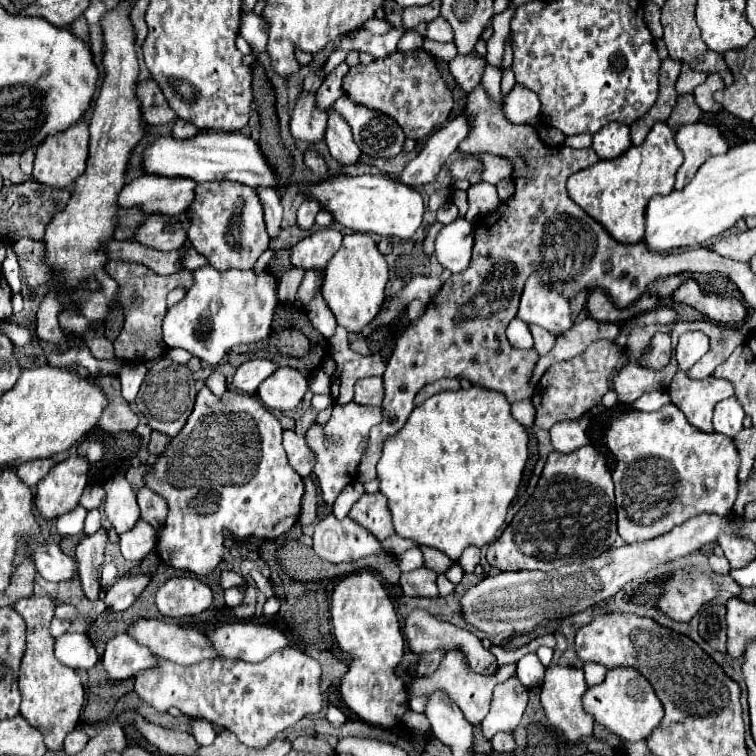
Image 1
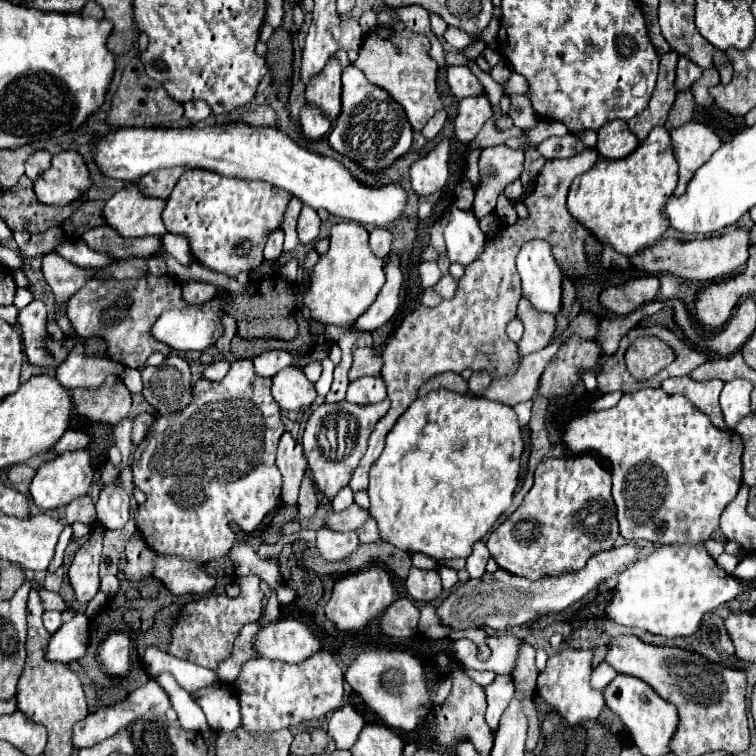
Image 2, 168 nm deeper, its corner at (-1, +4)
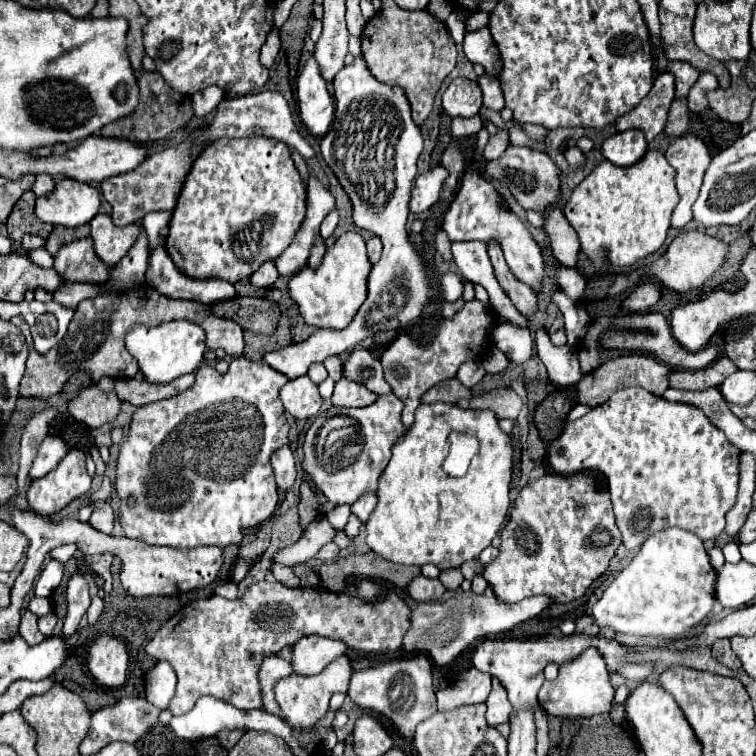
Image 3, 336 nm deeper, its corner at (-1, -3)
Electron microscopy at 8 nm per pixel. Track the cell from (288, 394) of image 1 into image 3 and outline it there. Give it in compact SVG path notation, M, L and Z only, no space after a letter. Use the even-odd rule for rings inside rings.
M306 375L298 379L290 379L282 387L280 397L282 397L284 409L296 419L310 419L322 407L322 397L318 393L318 387Z

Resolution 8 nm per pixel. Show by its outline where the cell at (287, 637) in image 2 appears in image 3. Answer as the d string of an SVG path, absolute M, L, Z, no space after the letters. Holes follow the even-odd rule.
M308 635L292 647L294 673L318 675L326 665L330 665L340 655L344 655L346 649L348 649L348 645L342 643L342 639Z

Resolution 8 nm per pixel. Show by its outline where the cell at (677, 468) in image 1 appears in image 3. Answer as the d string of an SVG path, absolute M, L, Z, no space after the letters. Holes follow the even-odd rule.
M626 387L610 395L610 399L584 417L564 425L548 449L548 465L554 473L572 475L584 469L606 475L612 497L616 525L622 533L626 549L636 551L642 543L664 527L680 527L696 533L700 539L716 539L724 531L724 517L732 509L738 491L738 457L734 445L718 431L708 417L694 405L670 403L648 393L642 387Z

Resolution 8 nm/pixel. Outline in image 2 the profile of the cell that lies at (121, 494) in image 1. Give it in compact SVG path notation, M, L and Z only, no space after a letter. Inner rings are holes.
M120 482L104 486L96 502L96 522L108 530L122 528L130 520L130 496Z

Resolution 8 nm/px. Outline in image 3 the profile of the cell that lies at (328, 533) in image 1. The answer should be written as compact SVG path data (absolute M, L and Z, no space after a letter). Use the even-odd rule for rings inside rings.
M328 543L328 545L324 545L320 551L318 551L318 561L334 561L336 557L338 557L338 553L340 553L340 549L334 545L334 543Z

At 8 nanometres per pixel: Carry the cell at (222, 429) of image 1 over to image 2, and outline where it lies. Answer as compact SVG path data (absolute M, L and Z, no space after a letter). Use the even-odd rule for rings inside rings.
M252 359L236 360L231 364L230 370L228 370L228 374L224 376L222 382L198 380L194 384L194 390L192 390L194 392L194 398L192 398L192 402L184 410L174 412L174 414L168 414L168 416L158 416L154 420L148 436L136 448L136 452L134 452L134 464L132 464L132 470L134 470L134 486L140 492L146 494L146 502L138 506L134 518L136 518L138 530L144 536L144 542L154 552L170 554L170 556L176 556L176 558L182 558L182 560L214 562L214 560L226 556L228 550L234 544L234 538L236 536L234 536L230 524L236 524L244 532L254 532L260 526L260 522L264 520L264 516L270 514L274 508L278 508L282 504L282 474L276 468L276 450L278 450L278 440L284 434L284 424L282 424L282 418L280 418L280 406L272 400L270 386L272 386L272 380L270 378L260 378L260 376L254 374Z

